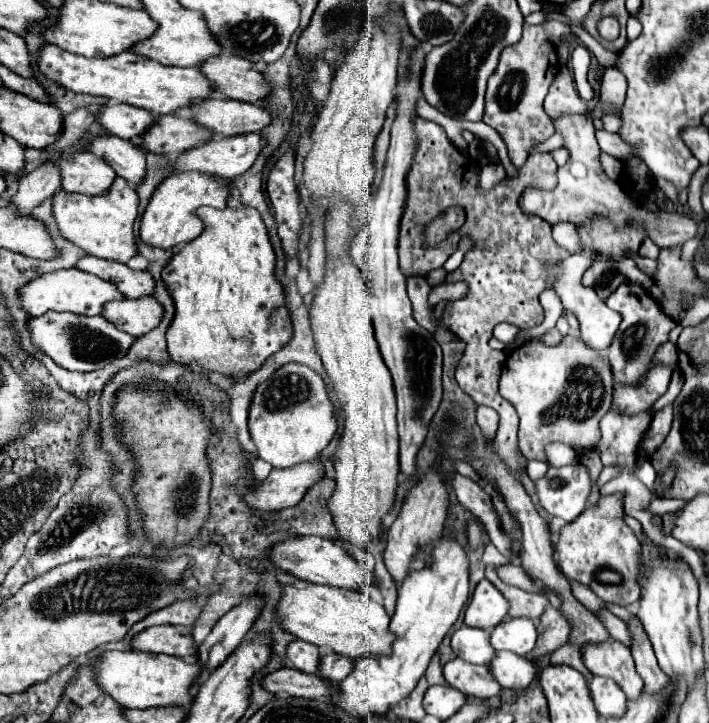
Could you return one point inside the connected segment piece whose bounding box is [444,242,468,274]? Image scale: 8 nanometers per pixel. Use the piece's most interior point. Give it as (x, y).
(455, 260)

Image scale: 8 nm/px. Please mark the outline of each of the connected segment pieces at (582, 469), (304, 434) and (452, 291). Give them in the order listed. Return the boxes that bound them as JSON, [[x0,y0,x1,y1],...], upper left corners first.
[[534,466,590,522],[248,364,338,468],[428,282,468,306]]

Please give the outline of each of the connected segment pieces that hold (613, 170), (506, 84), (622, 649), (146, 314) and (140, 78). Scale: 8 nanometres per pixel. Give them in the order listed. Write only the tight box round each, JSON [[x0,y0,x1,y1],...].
[[600,152,622,180],[484,20,568,168],[582,640,642,700],[102,296,162,338],[36,44,212,116]]

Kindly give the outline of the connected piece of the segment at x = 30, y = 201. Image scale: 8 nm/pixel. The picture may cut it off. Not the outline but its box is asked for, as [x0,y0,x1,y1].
[10,164,60,216]

